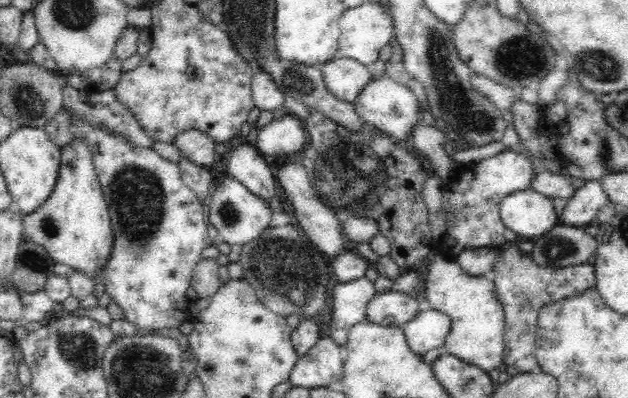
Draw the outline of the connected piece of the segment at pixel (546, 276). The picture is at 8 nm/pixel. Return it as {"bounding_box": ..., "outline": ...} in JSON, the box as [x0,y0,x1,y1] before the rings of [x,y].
{"bounding_box":[490,245,595,372],"outline":[[[505,245],[503,252],[495,261],[490,274],[496,295],[505,317],[503,337],[503,363],[507,367],[516,367],[520,372],[540,372],[538,361],[534,355],[534,341],[538,313],[549,301],[568,299],[584,293],[586,289],[595,287],[594,266],[588,262],[567,265],[566,267],[542,267],[532,260],[530,253],[519,250],[517,245]]]}

